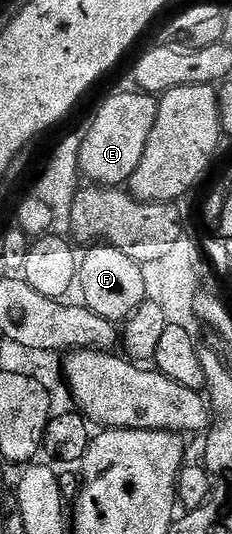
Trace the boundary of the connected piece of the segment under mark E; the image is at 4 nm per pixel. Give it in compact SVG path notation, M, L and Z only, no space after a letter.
M141 90L134 92L118 92L110 96L98 108L94 121L85 129L82 149L79 152L79 166L81 175L86 176L94 186L122 186L130 179L130 175L140 166L140 158L144 158L144 146L148 146L148 134L152 134L152 126L156 126L156 114L158 113L158 100L153 95Z

